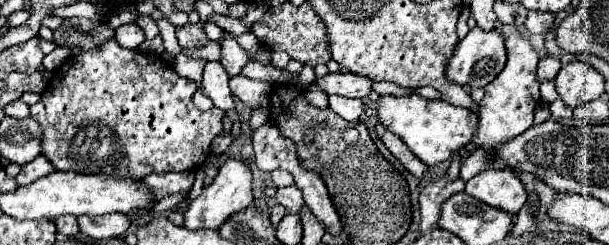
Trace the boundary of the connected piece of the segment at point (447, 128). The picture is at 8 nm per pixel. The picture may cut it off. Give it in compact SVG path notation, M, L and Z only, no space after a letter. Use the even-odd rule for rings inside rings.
M383 94L377 98L377 116L379 122L403 138L409 150L427 166L441 164L453 156L461 146L471 142L473 132L477 130L477 114L467 108L453 106L445 100L425 100L417 94L411 96L389 96Z

